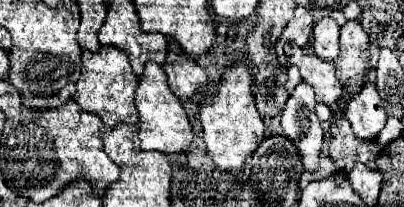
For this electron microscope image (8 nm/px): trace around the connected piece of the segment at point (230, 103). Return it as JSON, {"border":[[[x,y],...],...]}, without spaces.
{"border":[[[235,62],[233,68],[223,72],[223,80],[219,84],[219,92],[201,108],[201,124],[203,124],[203,140],[207,146],[207,154],[217,166],[217,170],[229,174],[239,174],[243,164],[257,150],[263,140],[263,120],[255,108],[255,100],[251,94],[251,72],[243,62]]]}

